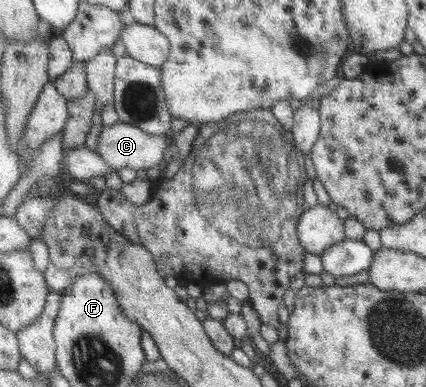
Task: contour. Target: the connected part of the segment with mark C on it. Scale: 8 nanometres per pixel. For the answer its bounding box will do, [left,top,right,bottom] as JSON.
[96,121,168,171]

